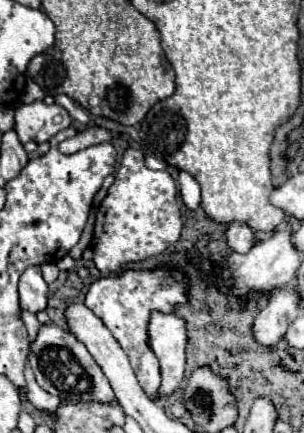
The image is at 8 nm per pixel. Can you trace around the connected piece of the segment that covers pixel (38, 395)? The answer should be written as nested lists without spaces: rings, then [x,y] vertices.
[[[26,365],[24,375],[26,375],[26,383],[28,383],[28,393],[26,393],[26,397],[28,397],[28,401],[30,401],[34,407],[38,407],[40,411],[46,411],[46,409],[52,411],[54,407],[58,407],[58,405],[62,403],[60,397],[50,395],[48,391],[44,391],[44,389],[36,383],[36,379],[34,379],[34,371],[32,371],[30,365]]]

